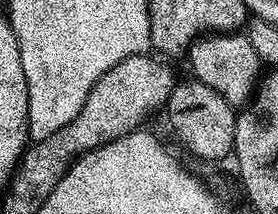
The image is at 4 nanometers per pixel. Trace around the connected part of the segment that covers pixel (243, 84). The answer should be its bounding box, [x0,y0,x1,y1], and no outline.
[186,32,262,108]

